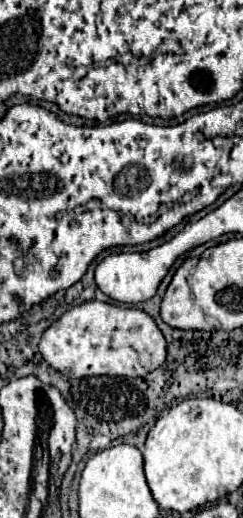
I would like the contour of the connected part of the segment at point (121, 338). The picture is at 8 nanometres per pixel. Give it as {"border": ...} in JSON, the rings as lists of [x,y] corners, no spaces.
{"border":[[[98,300],[68,310],[44,330],[40,354],[58,372],[74,378],[86,376],[146,376],[166,360],[166,338],[154,318],[142,310],[122,308]]]}

